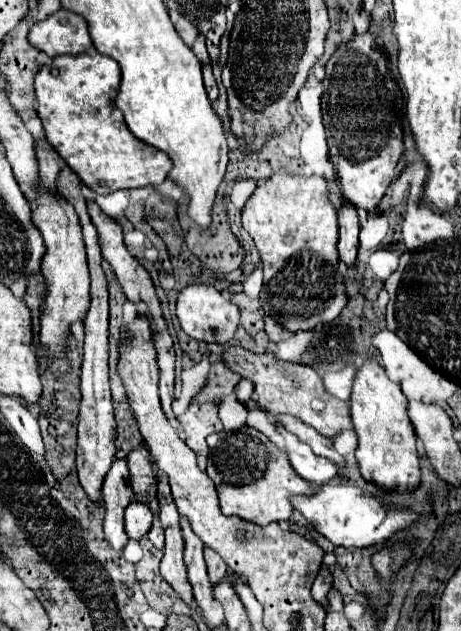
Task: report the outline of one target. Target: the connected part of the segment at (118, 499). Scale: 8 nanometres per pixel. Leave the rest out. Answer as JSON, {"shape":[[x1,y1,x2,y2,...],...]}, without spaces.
{"shape":[[116,459,106,473,102,485,102,501,106,507,104,533,114,549,124,549,128,537,124,533,124,509,132,503,134,491,128,481,128,465,126,459]]}

